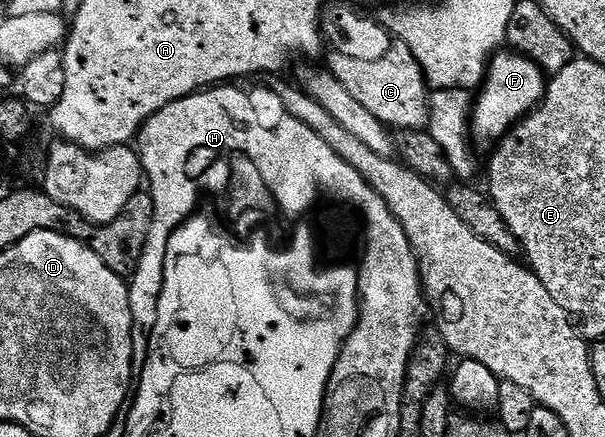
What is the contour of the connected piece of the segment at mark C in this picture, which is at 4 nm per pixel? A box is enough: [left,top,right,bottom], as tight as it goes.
[327,43,430,131]

